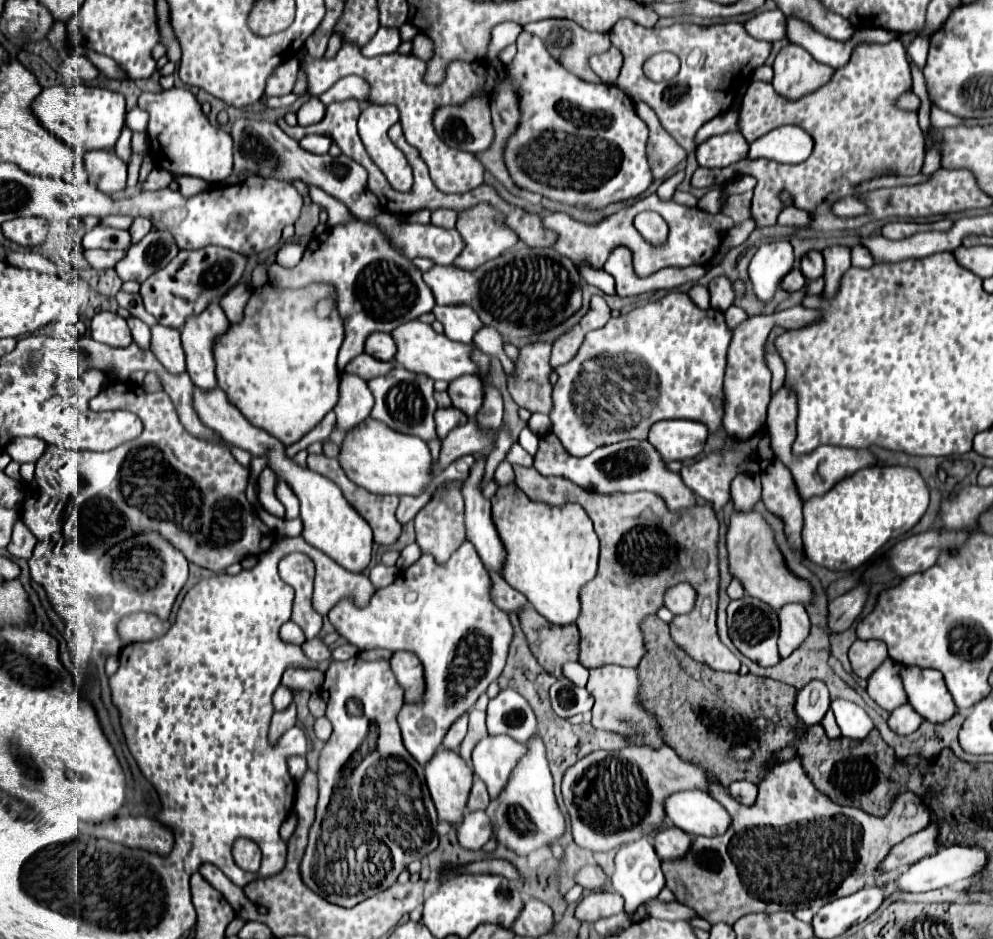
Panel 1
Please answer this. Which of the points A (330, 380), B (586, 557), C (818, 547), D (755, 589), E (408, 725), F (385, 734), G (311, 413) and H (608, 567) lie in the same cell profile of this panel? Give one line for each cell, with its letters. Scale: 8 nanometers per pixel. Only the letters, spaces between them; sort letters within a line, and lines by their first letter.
A G
B
C
D
E
F
H

